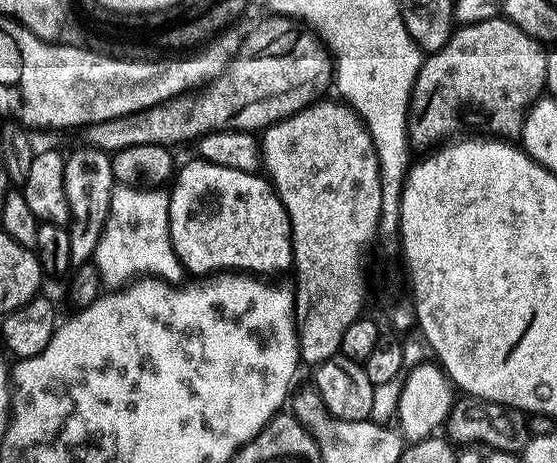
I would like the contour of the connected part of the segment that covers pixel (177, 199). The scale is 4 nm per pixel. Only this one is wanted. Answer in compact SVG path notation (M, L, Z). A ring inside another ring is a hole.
M193 157L190 163L182 165L181 172L178 173L177 180L174 181L169 191L169 236L182 267L193 277L209 277L214 273L252 273L258 277L277 277L280 276L277 275L280 271L290 270L293 267L293 230L285 212L285 206L279 201L277 192L274 191L273 184L268 178L252 171L227 169L223 165L208 163L200 157Z

